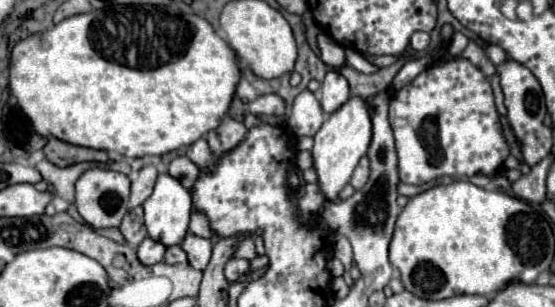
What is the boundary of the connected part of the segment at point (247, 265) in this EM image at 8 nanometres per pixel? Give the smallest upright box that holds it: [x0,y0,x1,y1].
[225,258,251,282]

